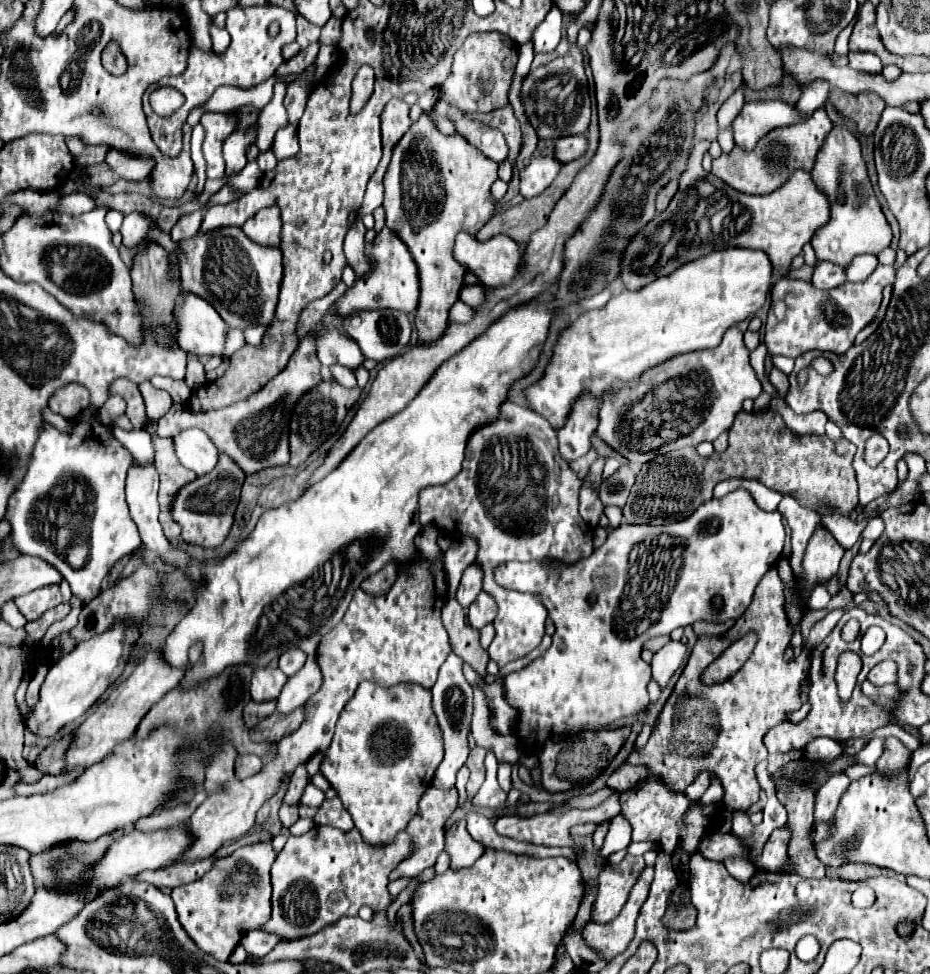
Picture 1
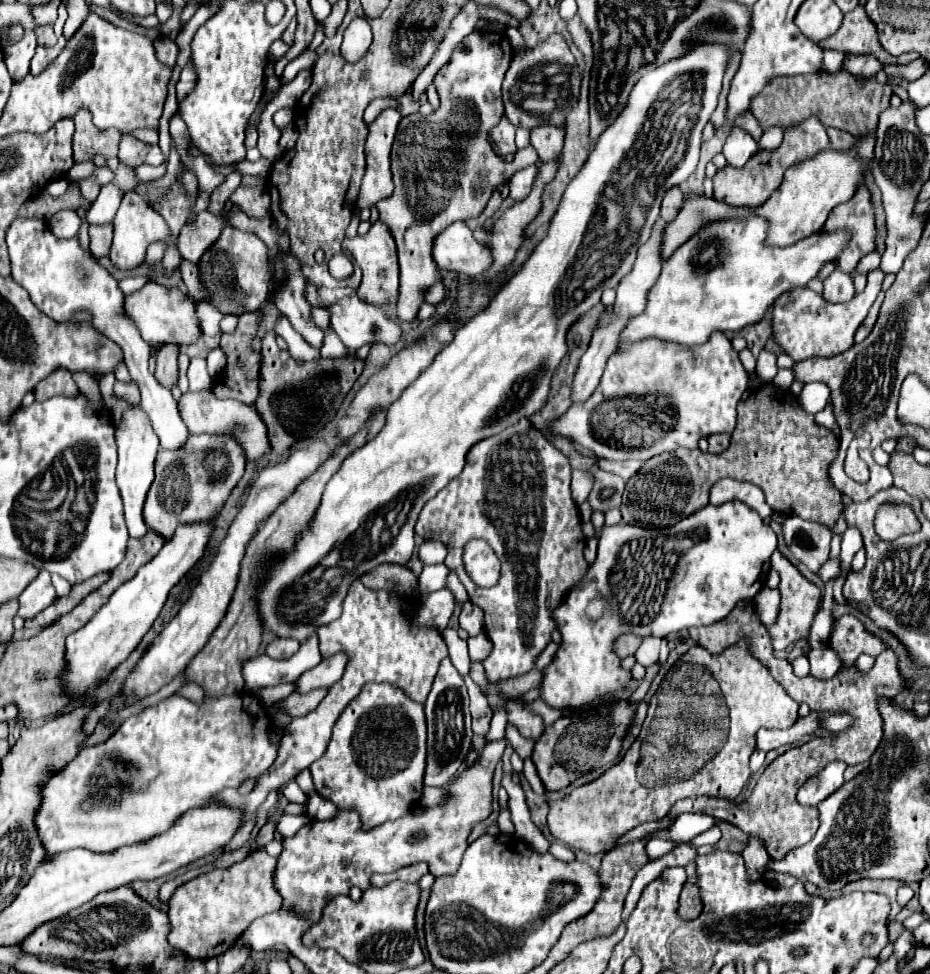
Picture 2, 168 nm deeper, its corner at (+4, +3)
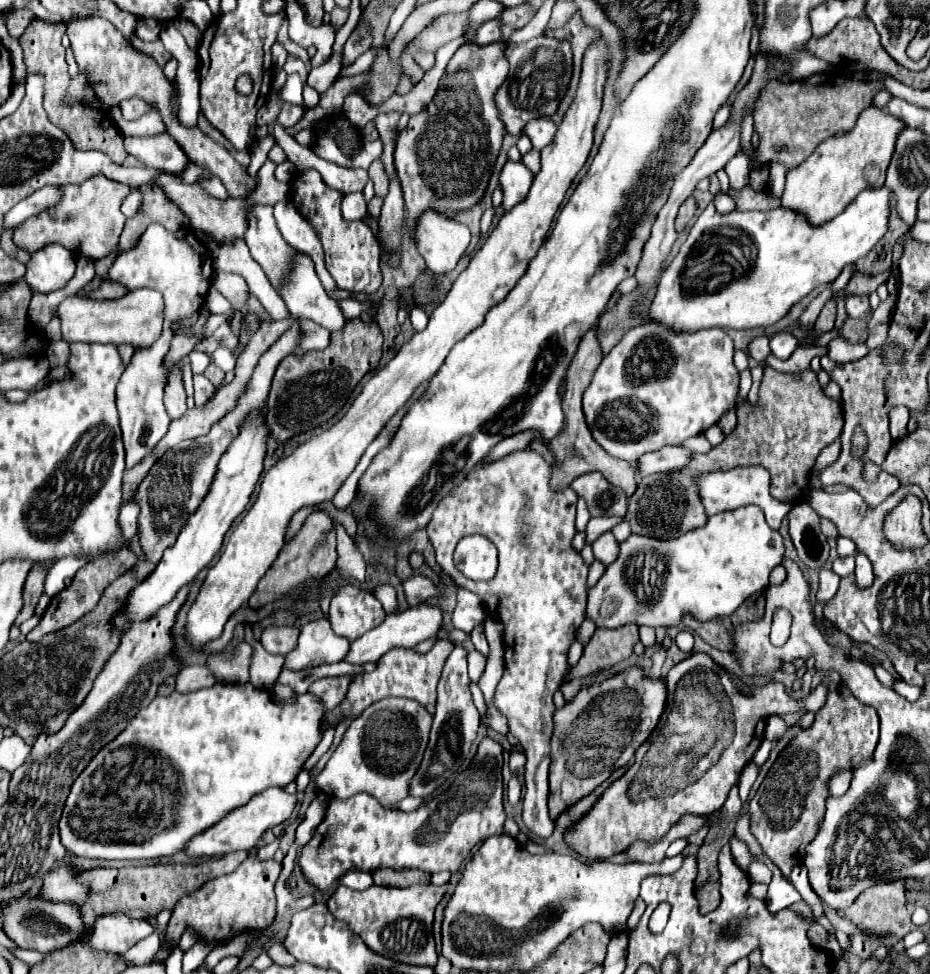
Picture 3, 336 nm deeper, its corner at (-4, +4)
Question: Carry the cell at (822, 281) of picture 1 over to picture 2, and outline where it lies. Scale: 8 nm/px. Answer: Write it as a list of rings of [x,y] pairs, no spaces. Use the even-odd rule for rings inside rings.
[[[835,269],[831,273],[829,279],[825,279],[825,287],[823,287],[823,299],[829,303],[847,303],[851,301],[855,295],[853,289],[853,279],[851,275]]]

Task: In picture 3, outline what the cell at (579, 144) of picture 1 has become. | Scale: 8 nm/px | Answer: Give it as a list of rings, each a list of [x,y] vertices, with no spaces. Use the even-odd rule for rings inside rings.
[[[549,118],[531,120],[525,126],[525,134],[531,138],[535,150],[543,150],[547,144],[551,144],[555,132],[557,132],[557,124],[553,120],[549,120]]]

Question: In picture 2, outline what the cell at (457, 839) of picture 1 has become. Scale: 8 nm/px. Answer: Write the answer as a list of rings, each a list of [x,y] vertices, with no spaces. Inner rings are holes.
[[[505,739],[489,743],[479,759],[461,771],[459,777],[449,785],[445,803],[423,807],[417,815],[409,813],[397,821],[363,829],[357,811],[339,809],[333,819],[309,821],[303,825],[293,837],[283,841],[283,853],[277,859],[273,881],[275,889],[283,897],[283,907],[297,909],[297,913],[309,913],[309,921],[317,923],[321,919],[321,909],[331,897],[349,895],[353,885],[357,885],[361,891],[367,889],[373,873],[391,873],[425,861],[431,875],[453,875],[459,869],[461,857],[467,849],[469,833],[493,811],[491,781],[503,749]]]

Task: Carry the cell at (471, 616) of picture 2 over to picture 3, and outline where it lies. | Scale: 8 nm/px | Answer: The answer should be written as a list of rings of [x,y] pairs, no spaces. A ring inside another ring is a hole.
[[[481,622],[481,624],[477,624],[477,626],[473,628],[473,632],[471,632],[471,642],[473,642],[473,646],[475,646],[479,652],[483,652],[485,656],[489,654],[489,644],[487,644],[487,638],[485,638],[485,622]]]

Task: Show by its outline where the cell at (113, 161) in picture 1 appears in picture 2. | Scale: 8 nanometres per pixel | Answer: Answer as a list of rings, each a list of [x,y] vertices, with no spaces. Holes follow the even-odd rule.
[[[123,135],[121,143],[119,143],[119,159],[125,165],[131,167],[139,167],[139,163],[147,163],[147,165],[163,165],[165,163],[165,155],[161,153],[159,145],[149,145],[143,143],[139,139],[135,139],[133,135]]]

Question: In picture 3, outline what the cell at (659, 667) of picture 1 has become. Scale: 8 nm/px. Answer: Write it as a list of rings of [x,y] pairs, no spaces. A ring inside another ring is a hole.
[[[641,626],[641,628],[639,628],[639,634],[641,634],[641,644],[643,644],[647,650],[651,650],[651,648],[657,644],[657,640],[655,640],[655,630],[653,630],[653,628]]]

